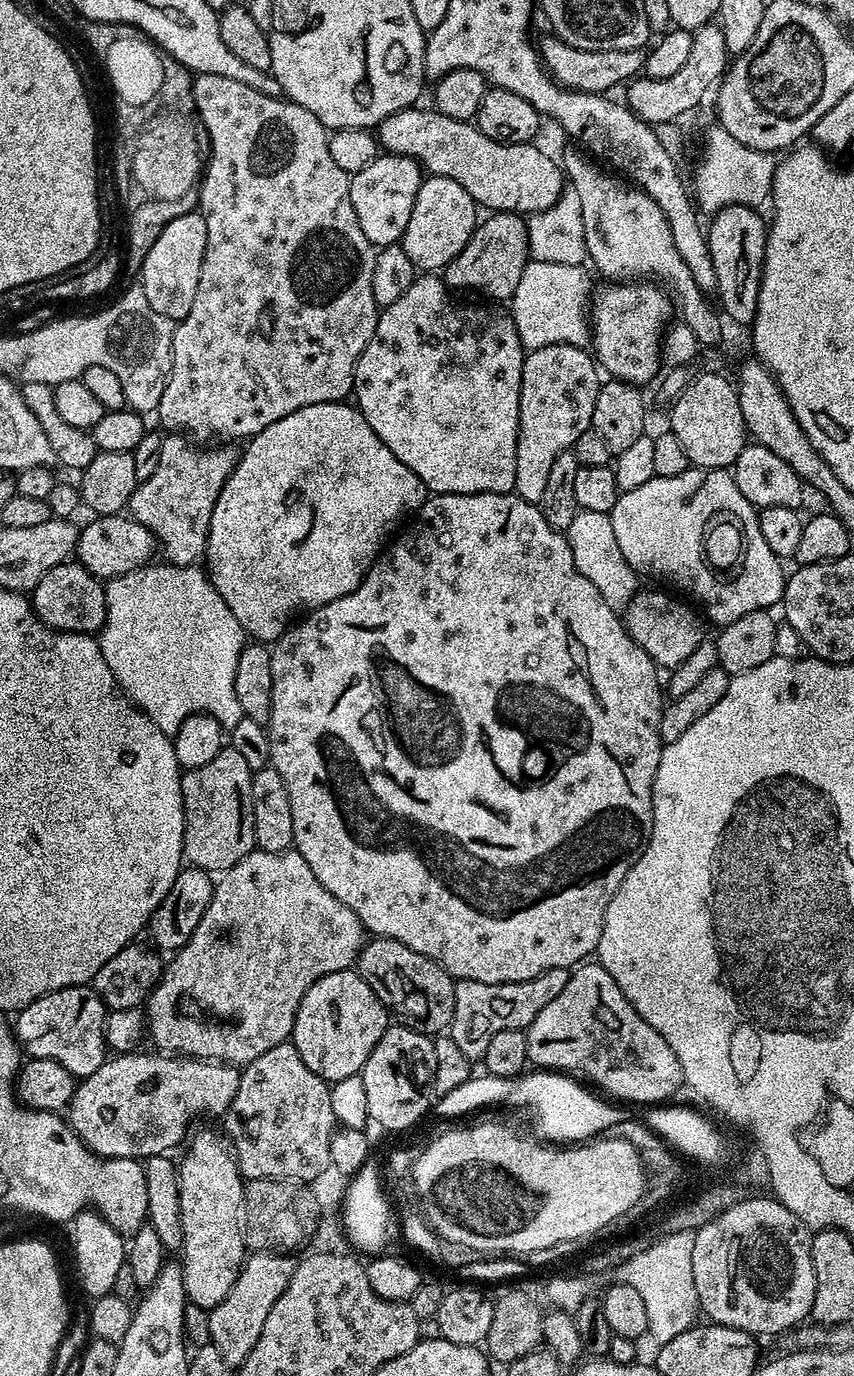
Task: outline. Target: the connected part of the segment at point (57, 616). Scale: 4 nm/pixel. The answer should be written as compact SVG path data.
M65 562L46 570L38 586L30 593L32 608L47 628L56 632L99 633L106 618L104 584L91 576L79 562Z

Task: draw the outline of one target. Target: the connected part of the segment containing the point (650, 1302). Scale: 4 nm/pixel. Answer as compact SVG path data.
M691 1231L664 1236L614 1272L615 1279L630 1286L646 1306L648 1332L656 1332L657 1345L678 1338L697 1323L700 1299L694 1290L694 1235Z

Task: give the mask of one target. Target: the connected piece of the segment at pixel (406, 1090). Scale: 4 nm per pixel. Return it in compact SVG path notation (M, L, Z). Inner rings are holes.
M389 1026L378 1038L378 1046L366 1058L359 1076L366 1085L370 1105L370 1121L381 1124L388 1132L404 1132L412 1128L433 1107L434 1046L433 1037L407 1026Z

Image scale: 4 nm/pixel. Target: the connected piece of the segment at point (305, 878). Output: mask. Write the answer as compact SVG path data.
M254 850L215 881L210 906L206 906L206 914L202 914L202 922L198 922L194 934L190 934L190 942L186 942L186 946L182 946L180 951L169 959L172 961L169 964L167 961L166 967L161 971L160 981L156 983L156 989L149 994L146 1001L147 1039L149 1041L152 1039L157 1044L155 1047L164 1054L194 1056L197 1060L223 1060L225 1064L233 1066L254 1062L254 1058L266 1054L266 1050L274 1050L274 1046L285 1043L291 1037L294 1018L298 1014L298 1006L306 990L310 990L310 986L314 986L314 982L318 982L318 978L326 974L349 971L355 965L365 943L364 923L354 914L354 910L350 910L350 906L338 902L338 898L334 898L334 894L330 894L330 890L326 890L326 886L322 886L318 878L314 878L314 870L306 866L306 858L302 858L300 852Z

